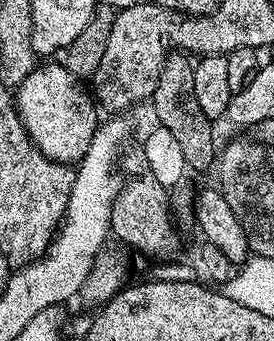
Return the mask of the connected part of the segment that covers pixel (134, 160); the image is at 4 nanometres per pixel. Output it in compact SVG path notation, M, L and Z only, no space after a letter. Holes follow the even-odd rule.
M141 146L126 147L119 157L123 173L121 189L111 208L111 232L114 237L130 244L149 256L163 256L176 250L177 232L173 229L174 213L167 188L159 184ZM170 204L170 208L169 208Z

